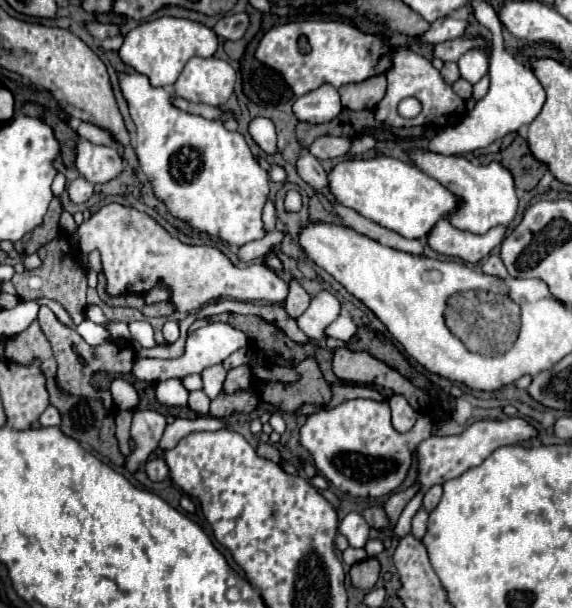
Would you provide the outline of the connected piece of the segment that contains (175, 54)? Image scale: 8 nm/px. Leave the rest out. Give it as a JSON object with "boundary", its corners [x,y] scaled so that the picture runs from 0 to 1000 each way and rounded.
{"boundary":[[[285,26],[285,30],[253,36],[253,39],[240,43],[236,49],[229,49],[219,59],[215,76],[208,79],[208,92],[219,109],[257,125],[260,135],[271,145],[278,145],[278,141],[299,141],[309,132],[309,125],[316,122],[316,115],[330,95],[337,95],[337,92],[365,95],[376,89],[376,82],[379,82],[379,59],[372,56],[369,46],[334,36],[334,33]]]}

